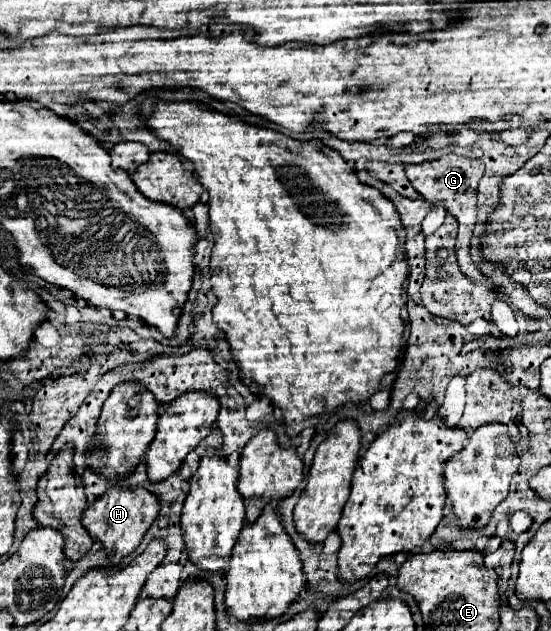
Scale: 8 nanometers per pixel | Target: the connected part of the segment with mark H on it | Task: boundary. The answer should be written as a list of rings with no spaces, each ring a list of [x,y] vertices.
[[[114,486],[102,498],[98,498],[92,506],[86,508],[86,512],[82,516],[82,526],[90,532],[90,536],[96,536],[96,540],[102,542],[110,564],[118,566],[124,556],[128,556],[130,552],[134,552],[138,548],[144,534],[156,520],[158,510],[160,510],[160,504],[154,494],[150,494],[142,488],[118,490]]]

